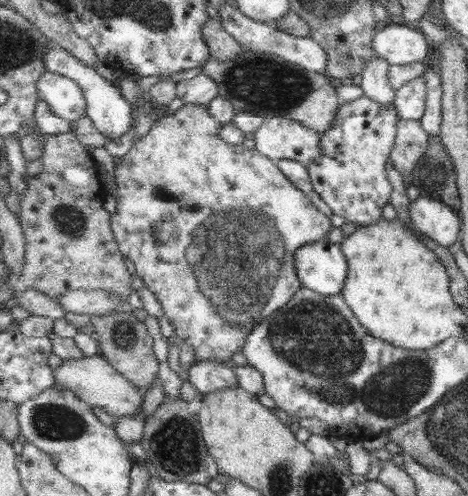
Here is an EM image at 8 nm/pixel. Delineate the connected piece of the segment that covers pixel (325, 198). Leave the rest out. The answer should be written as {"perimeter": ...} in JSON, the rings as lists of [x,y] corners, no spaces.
{"perimeter":[[[363,96],[354,101],[340,101],[328,129],[319,135],[322,155],[304,166],[312,189],[334,215],[340,215],[346,222],[355,223],[357,226],[372,225],[379,220],[382,207],[389,203],[391,185],[386,179],[384,162],[394,145],[395,125],[398,120],[392,103],[381,105]]]}

